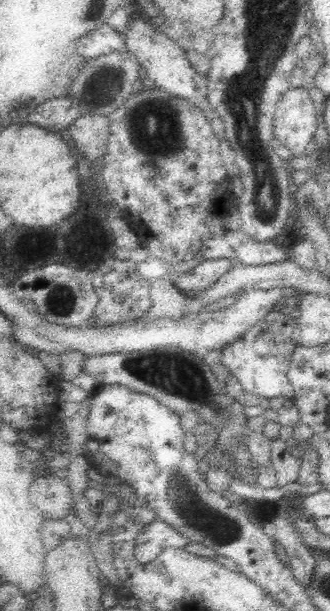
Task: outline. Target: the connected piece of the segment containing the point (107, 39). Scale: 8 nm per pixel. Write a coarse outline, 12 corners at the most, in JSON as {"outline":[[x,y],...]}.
{"outline":[[109,25],[77,41],[81,62],[127,51],[126,37]]}

